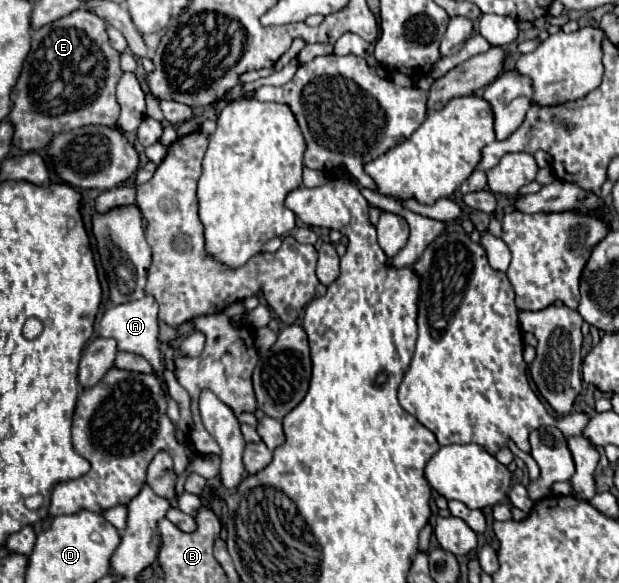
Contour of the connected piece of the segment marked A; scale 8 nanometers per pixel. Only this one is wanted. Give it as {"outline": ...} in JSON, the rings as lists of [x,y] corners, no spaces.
{"outline":[[[145,295],[139,301],[129,301],[129,303],[121,303],[121,305],[115,305],[111,309],[107,309],[105,315],[101,317],[99,335],[115,339],[119,351],[137,353],[137,355],[145,357],[151,363],[153,371],[159,373],[159,377],[163,375],[163,361],[161,361],[159,341],[157,341],[157,335],[159,335],[159,327],[157,327],[157,303],[155,303],[153,297]]]}

